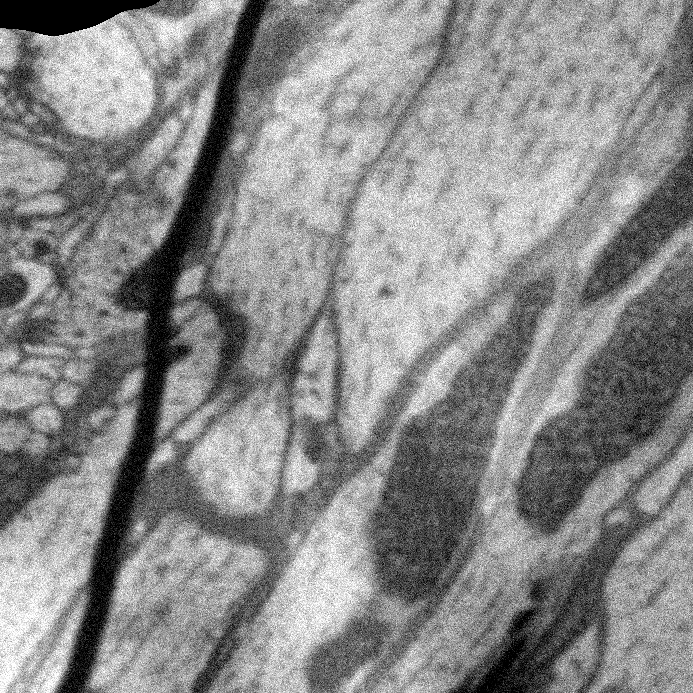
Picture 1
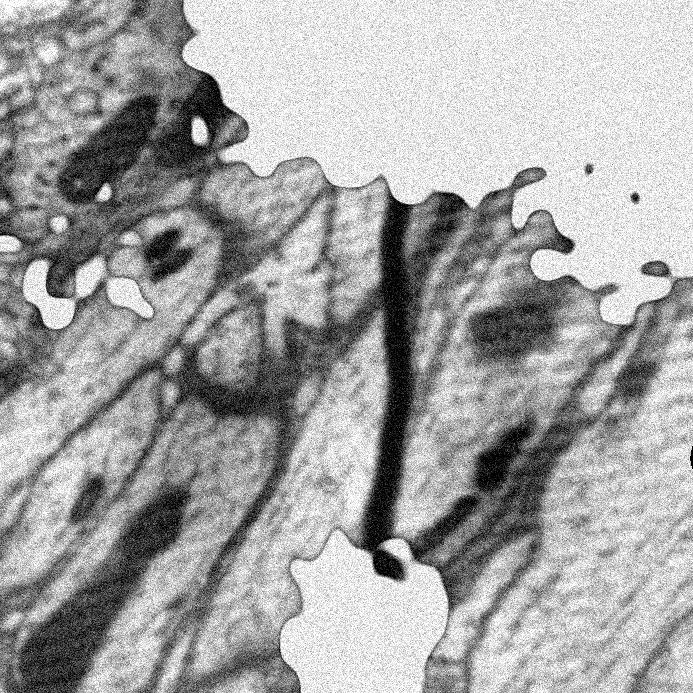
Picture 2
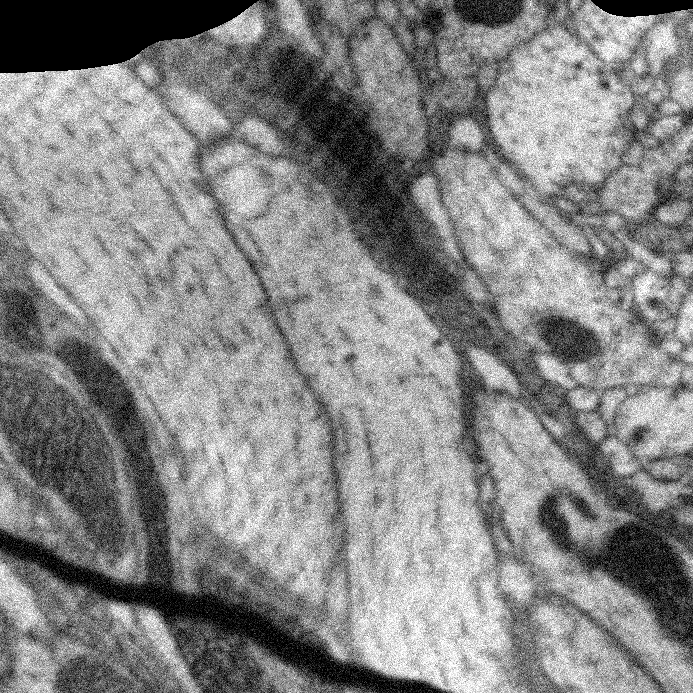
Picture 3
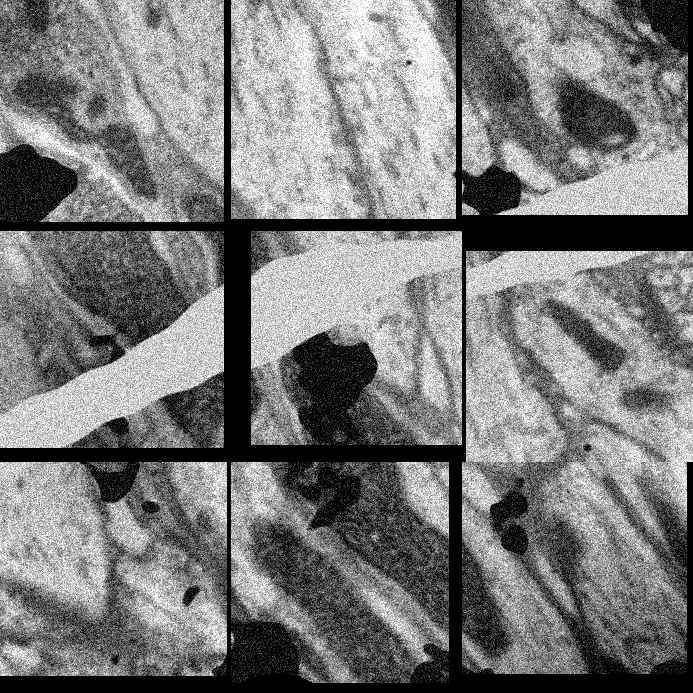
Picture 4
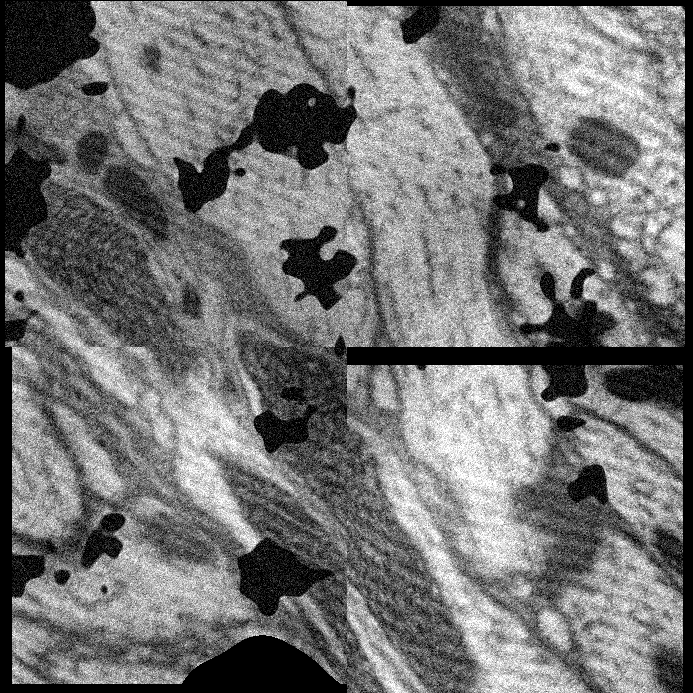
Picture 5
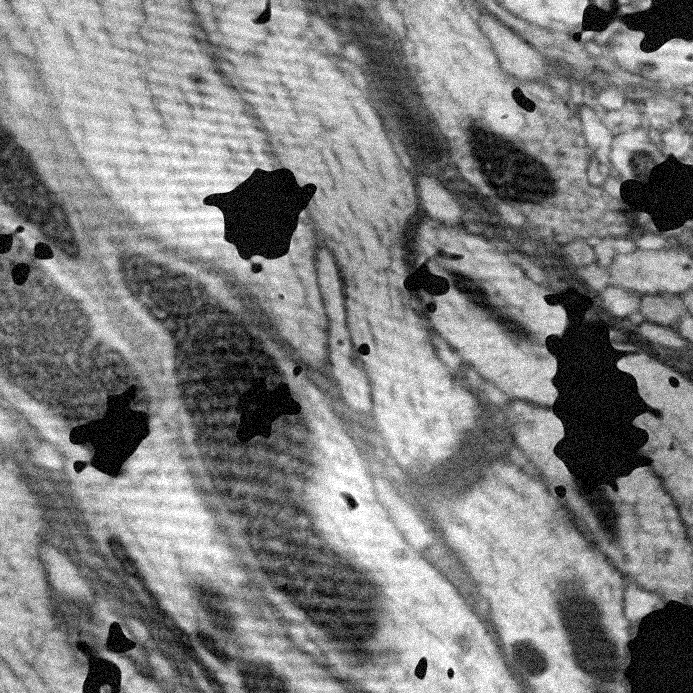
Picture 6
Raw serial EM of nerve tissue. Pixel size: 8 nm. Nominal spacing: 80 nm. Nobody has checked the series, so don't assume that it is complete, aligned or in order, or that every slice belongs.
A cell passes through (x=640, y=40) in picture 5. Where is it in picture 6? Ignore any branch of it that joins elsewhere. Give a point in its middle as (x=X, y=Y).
(x=517, y=57)

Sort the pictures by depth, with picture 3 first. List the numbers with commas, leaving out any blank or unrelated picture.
3, 5, 4, 6, 1, 2

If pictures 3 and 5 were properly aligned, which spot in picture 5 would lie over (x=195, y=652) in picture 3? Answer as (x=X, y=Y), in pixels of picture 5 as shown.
(x=250, y=504)

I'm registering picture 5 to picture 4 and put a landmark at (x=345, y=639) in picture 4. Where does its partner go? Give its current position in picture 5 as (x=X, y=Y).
(x=335, y=610)

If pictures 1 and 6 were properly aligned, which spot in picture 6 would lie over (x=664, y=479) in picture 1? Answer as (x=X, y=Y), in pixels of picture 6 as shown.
(x=0, y=417)

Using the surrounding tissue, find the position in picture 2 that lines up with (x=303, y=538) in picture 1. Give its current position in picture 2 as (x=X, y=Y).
(x=295, y=437)

